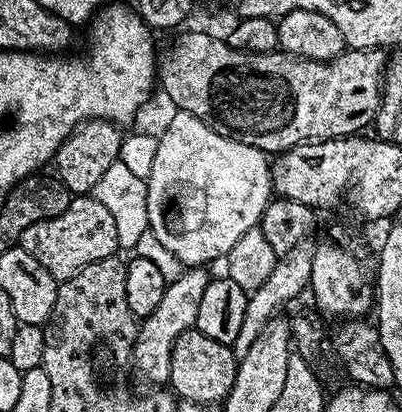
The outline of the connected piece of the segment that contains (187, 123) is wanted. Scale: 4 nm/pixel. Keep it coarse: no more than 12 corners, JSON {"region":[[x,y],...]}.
{"region":[[174,114],[145,183],[182,266],[225,259],[274,192],[260,149]]}

